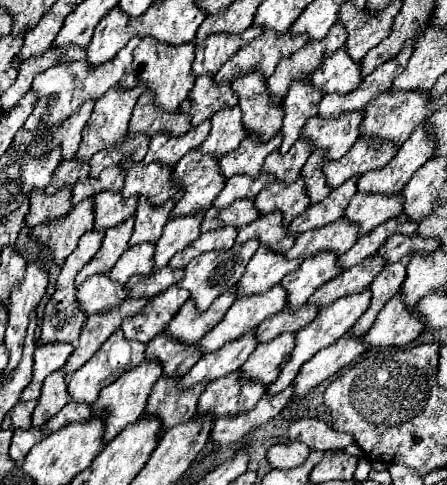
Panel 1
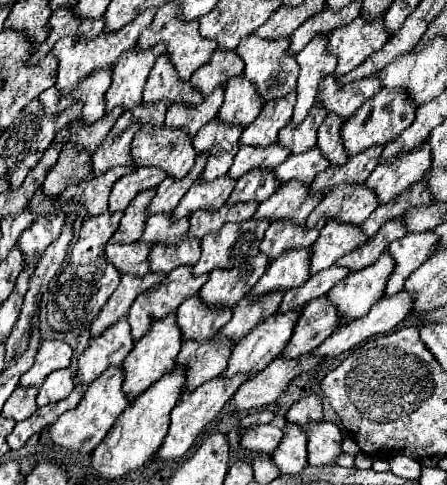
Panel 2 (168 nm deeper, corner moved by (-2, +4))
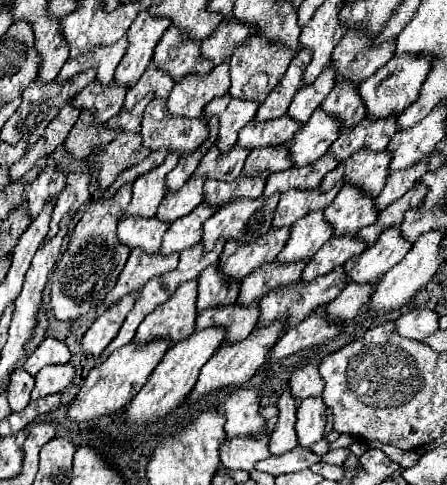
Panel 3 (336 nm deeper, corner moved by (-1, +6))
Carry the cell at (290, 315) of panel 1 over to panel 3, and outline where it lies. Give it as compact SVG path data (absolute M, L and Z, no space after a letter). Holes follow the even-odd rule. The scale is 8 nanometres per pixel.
M345 234L345 238L329 238L329 242L325 242L325 246L321 246L321 250L309 260L309 264L303 270L301 280L303 282L311 282L317 276L323 276L327 272L331 272L333 268L345 264L349 258L359 256L365 250L365 246L361 246L361 242L357 242L357 236L353 234L353 238L349 238L349 234Z

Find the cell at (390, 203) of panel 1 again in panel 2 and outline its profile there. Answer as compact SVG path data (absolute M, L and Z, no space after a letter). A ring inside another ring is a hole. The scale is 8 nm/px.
M422 144L418 150L400 154L398 160L390 164L376 166L370 178L366 180L366 188L378 196L378 204L388 204L404 190L408 190L414 182L418 182L426 168L430 166L430 146Z

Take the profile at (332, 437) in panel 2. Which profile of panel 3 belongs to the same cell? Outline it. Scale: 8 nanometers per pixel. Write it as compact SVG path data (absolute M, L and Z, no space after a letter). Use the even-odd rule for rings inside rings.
M305 398L299 402L297 408L297 422L295 422L295 432L297 440L301 446L311 448L317 440L323 438L325 432L325 404L323 398Z

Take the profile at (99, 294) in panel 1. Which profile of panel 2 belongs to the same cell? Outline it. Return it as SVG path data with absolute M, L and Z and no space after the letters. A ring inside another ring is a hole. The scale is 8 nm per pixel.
M112 244L106 248L106 260L118 268L118 272L132 274L132 276L146 276L148 274L148 244Z

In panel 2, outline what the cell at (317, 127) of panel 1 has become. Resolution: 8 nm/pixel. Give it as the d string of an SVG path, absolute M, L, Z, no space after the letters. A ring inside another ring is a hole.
M328 76L318 88L318 102L328 112L340 116L346 122L366 100L370 100L370 96L376 96L380 88L382 86L378 84L376 76L358 80L354 84L346 84L346 88L338 88L336 78Z

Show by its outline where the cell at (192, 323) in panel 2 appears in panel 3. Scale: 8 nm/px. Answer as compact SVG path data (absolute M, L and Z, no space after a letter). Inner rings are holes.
M217 262L215 266L207 266L199 274L199 296L197 296L197 310L231 304L237 300L237 290L241 282L225 282L221 274L217 274Z

